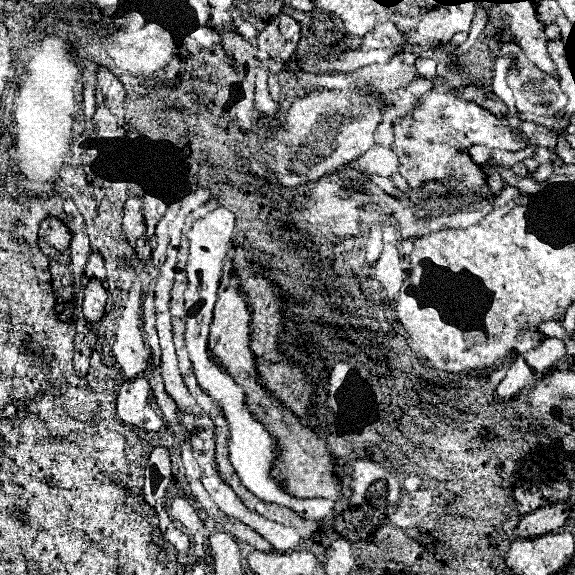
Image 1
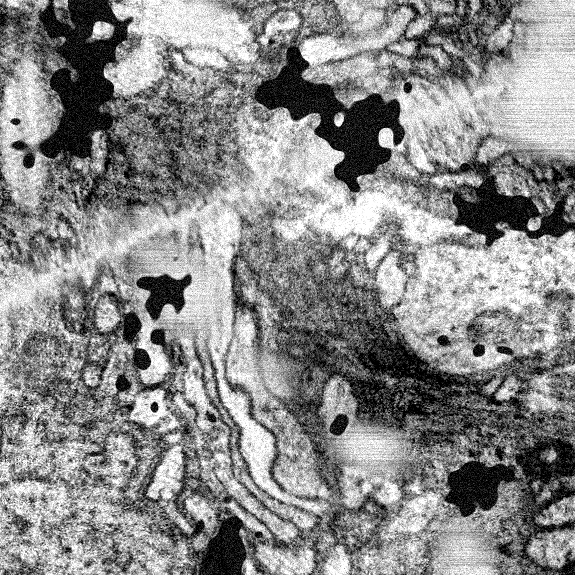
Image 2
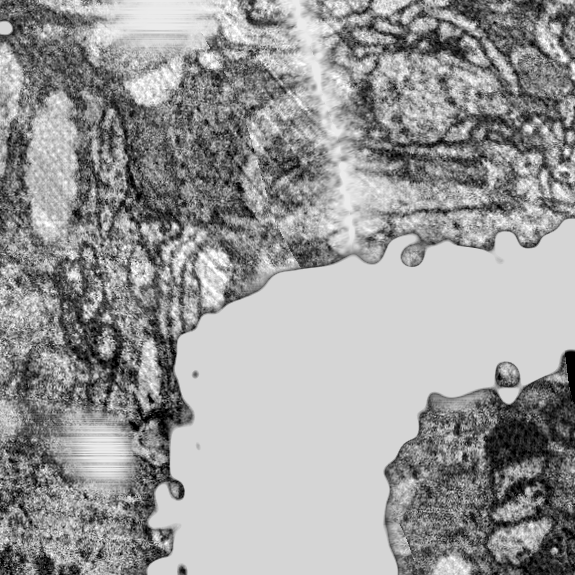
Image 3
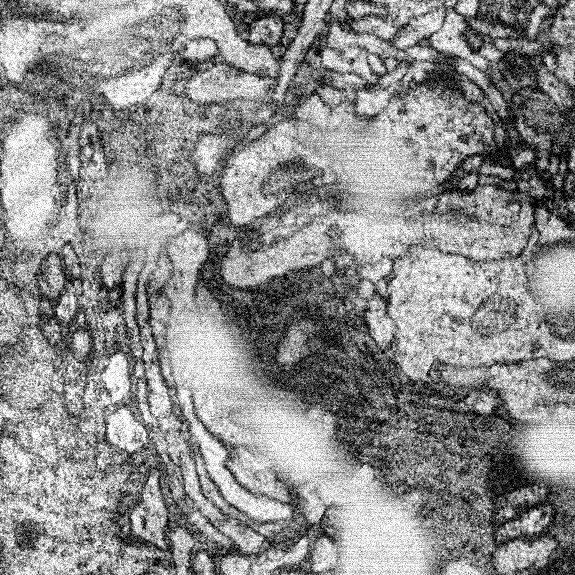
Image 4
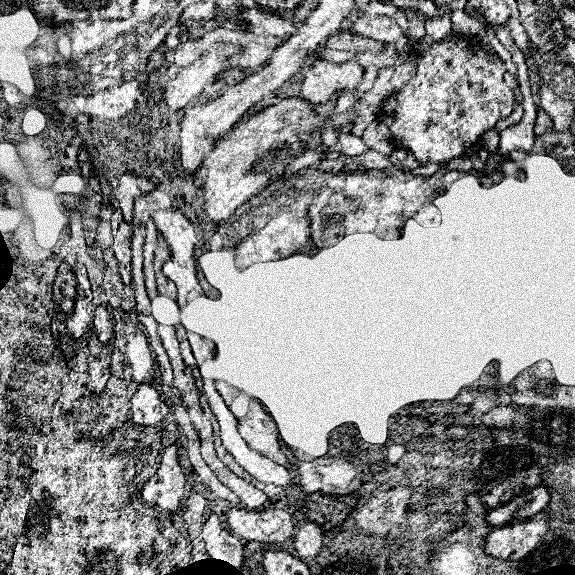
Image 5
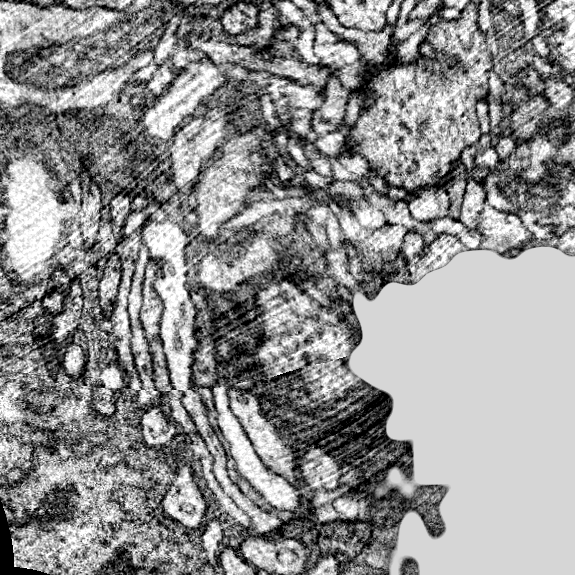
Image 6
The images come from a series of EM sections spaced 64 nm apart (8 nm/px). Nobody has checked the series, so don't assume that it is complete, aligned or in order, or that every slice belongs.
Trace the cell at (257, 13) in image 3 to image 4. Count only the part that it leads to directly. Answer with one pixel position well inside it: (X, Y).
(268, 30)

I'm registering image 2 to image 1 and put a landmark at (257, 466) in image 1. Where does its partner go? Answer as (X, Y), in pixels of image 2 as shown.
(270, 465)

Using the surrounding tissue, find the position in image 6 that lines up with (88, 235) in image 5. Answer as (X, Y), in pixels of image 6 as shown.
(87, 229)

